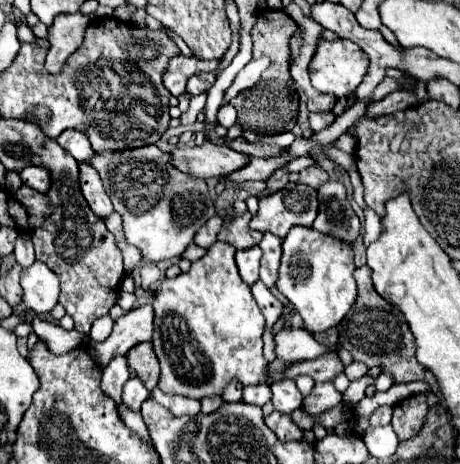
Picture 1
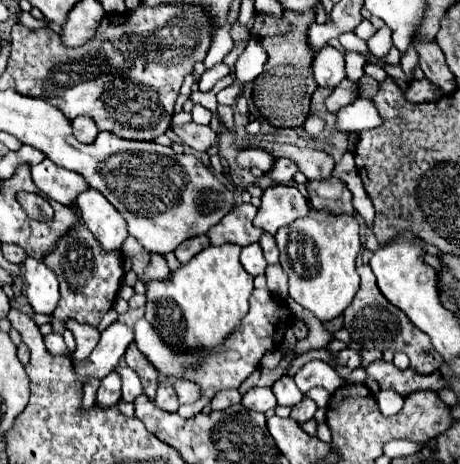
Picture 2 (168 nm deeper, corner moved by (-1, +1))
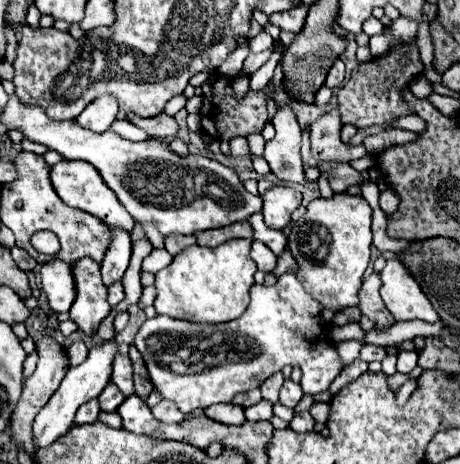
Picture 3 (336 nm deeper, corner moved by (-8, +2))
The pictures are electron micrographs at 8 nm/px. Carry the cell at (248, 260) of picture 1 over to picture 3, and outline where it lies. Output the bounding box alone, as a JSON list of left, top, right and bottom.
[250,240,276,272]

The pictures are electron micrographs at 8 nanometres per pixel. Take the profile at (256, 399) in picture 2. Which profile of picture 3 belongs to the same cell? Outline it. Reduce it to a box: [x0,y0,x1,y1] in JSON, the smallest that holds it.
[244,400,274,420]

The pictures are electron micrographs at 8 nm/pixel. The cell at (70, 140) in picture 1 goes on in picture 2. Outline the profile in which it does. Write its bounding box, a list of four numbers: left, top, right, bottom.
[73,117,99,143]

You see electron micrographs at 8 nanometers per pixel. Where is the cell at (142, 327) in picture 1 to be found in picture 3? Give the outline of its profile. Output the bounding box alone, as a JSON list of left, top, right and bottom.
[34,340,118,446]

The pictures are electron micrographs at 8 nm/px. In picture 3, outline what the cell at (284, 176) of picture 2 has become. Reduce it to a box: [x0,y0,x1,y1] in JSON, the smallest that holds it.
[310,110,366,162]

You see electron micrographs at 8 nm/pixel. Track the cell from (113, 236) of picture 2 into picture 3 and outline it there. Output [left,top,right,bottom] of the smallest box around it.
[102,226,132,286]

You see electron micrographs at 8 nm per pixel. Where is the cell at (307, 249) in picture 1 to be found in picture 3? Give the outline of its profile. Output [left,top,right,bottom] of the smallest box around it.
[288,192,372,310]

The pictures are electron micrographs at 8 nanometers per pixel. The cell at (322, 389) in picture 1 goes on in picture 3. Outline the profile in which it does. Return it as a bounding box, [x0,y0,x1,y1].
[290,412,314,432]

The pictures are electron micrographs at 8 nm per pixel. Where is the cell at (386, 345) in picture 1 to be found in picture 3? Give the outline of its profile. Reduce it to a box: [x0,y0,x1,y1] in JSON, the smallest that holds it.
[360,272,396,332]

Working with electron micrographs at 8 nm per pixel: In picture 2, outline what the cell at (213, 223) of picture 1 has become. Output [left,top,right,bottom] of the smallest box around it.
[175,235,209,263]

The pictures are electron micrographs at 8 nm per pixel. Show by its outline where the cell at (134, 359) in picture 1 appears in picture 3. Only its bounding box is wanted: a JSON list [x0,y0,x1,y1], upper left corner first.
[130,346,152,400]

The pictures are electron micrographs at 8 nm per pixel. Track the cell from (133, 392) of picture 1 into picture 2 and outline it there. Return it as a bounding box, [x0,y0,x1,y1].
[115,367,143,403]

